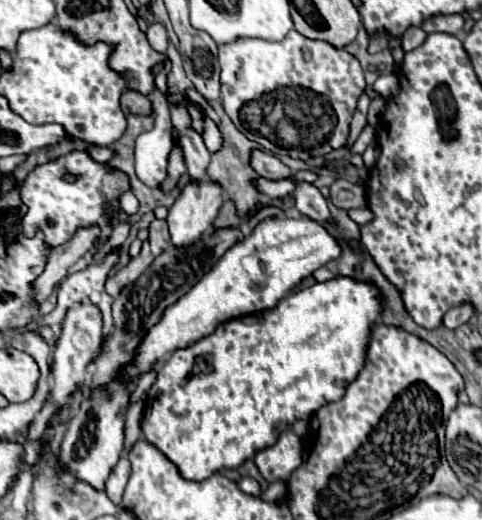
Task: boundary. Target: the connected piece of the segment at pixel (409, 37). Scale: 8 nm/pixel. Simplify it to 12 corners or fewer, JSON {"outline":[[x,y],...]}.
{"outline":[[410,27],[402,37],[402,49],[420,47],[426,35],[420,27]]}

